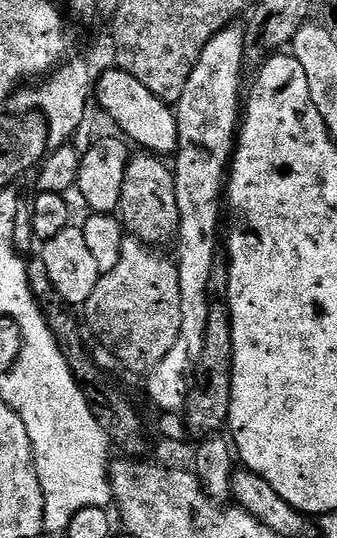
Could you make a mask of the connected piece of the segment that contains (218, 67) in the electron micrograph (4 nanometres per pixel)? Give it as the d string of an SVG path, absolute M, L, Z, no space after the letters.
M231 25L221 30L217 35L208 41L204 51L202 51L196 65L190 73L186 85L182 91L182 97L174 102L174 112L176 114L176 130L178 131L178 148L174 154L174 172L176 175L176 198L178 199L178 215L180 216L180 232L178 234L178 246L180 245L180 257L175 258L176 270L178 271L178 287L182 287L182 328L178 330L178 339L174 343L174 347L170 347L170 355L166 355L166 359L162 359L162 363L158 367L152 369L151 373L147 374L146 381L148 381L148 397L154 404L160 408L161 414L174 413L183 410L188 404L188 392L192 390L192 381L196 377L196 368L202 359L202 351L206 347L206 319L210 319L210 307L213 303L213 298L210 296L210 275L214 271L214 267L218 263L216 257L216 236L220 233L220 205L222 209L222 202L226 197L226 178L230 173L230 166L232 163L232 154L234 146L238 141L238 122L242 117L242 89L240 93L240 85L242 83L242 71L246 69L244 59L245 37L244 29L238 25Z

